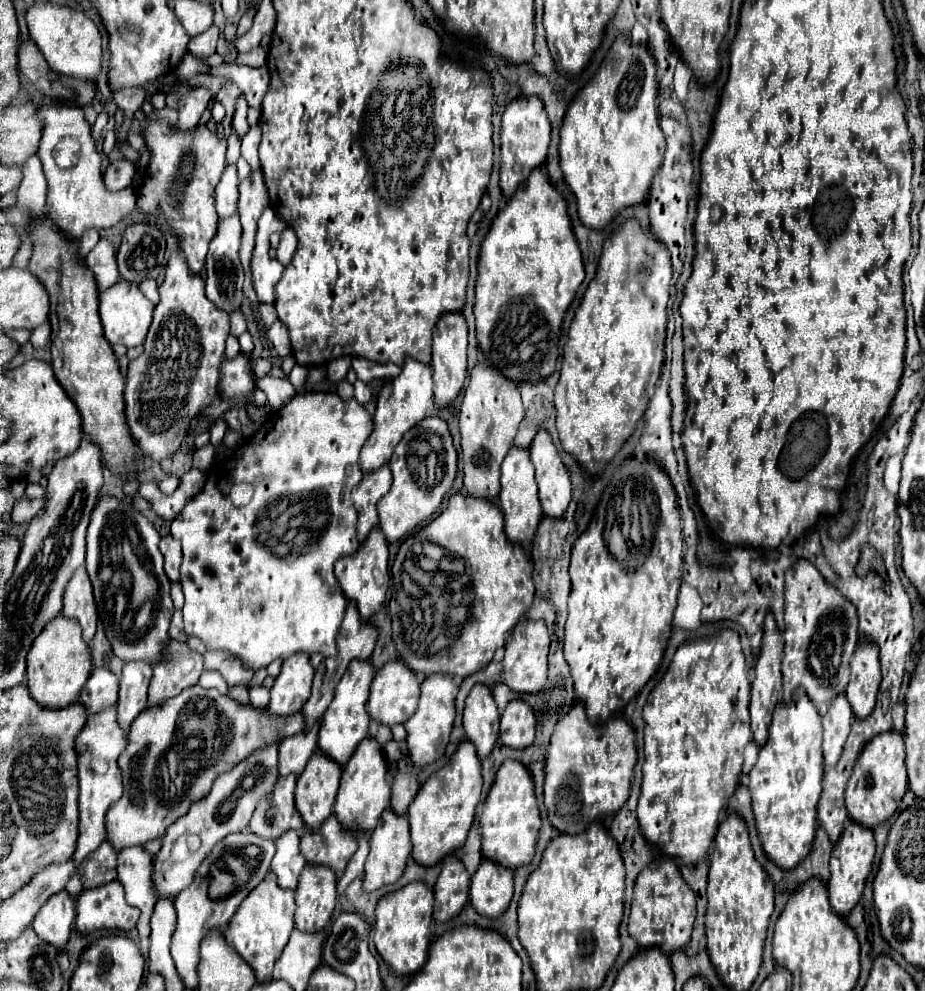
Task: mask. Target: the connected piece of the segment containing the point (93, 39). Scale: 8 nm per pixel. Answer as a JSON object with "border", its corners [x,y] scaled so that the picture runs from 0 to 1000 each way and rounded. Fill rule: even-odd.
{"border":[[[37,3],[35,9],[30,11],[28,19],[30,19],[32,39],[39,43],[39,47],[48,55],[52,68],[61,76],[104,84],[106,76],[112,70],[108,33],[104,29],[104,25],[89,11],[80,11],[76,7],[58,5],[58,3],[43,3],[43,5]]]}

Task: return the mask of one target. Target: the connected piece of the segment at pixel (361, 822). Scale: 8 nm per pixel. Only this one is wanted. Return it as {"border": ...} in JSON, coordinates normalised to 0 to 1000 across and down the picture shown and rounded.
{"border":[[[396,744],[394,748],[389,748],[378,768],[370,774],[370,788],[368,788],[368,796],[365,796],[363,810],[361,810],[363,824],[374,837],[402,839],[406,835],[411,820],[422,812],[424,788],[419,786],[422,786],[422,778],[419,778],[419,770],[417,770],[411,750],[402,744]]]}

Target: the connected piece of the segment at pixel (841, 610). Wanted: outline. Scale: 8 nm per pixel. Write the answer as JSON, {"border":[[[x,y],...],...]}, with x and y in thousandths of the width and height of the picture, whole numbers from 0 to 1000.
{"border":[[[863,564],[850,574],[850,635],[848,635],[848,709],[861,693],[869,693],[878,709],[895,709],[917,691],[917,669],[928,649],[925,613],[874,566]]]}

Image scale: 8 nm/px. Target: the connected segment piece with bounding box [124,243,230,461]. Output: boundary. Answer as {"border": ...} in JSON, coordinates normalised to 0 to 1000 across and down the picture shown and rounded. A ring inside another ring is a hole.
{"border":[[[195,245],[182,259],[179,280],[173,288],[173,306],[166,312],[166,322],[162,334],[156,344],[156,356],[149,362],[143,362],[138,368],[136,391],[134,391],[134,409],[136,409],[136,427],[143,435],[143,443],[154,455],[156,461],[173,465],[188,459],[195,453],[195,445],[203,435],[210,421],[216,419],[221,411],[225,411],[236,399],[236,368],[238,360],[242,360],[242,344],[249,336],[246,316],[229,308],[229,304],[221,298],[221,282],[210,277],[203,271],[199,253]]]}

